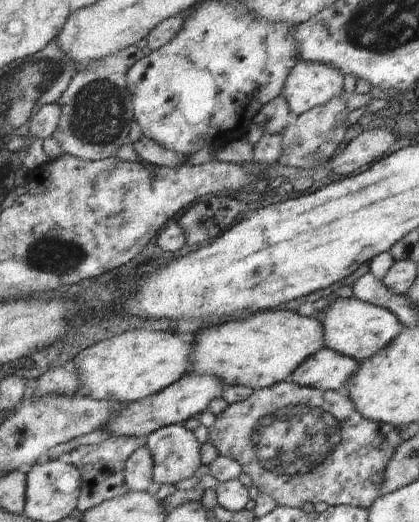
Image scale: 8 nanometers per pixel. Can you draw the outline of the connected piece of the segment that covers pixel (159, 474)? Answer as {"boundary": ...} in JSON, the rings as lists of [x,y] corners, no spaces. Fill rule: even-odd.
{"boundary":[[[183,424],[157,430],[146,437],[146,446],[152,451],[153,477],[159,484],[174,484],[190,477],[201,464],[201,443]]]}

